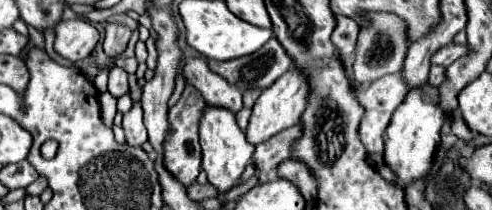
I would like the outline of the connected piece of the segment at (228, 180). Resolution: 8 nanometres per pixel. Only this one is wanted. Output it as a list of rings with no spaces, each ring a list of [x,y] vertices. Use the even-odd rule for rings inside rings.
[[[207,107],[201,117],[201,149],[203,149],[203,171],[207,173],[207,181],[219,191],[227,193],[231,187],[239,185],[241,175],[247,167],[247,163],[253,157],[255,145],[251,145],[245,137],[245,133],[239,129],[235,115],[231,111],[223,111],[219,107]]]

